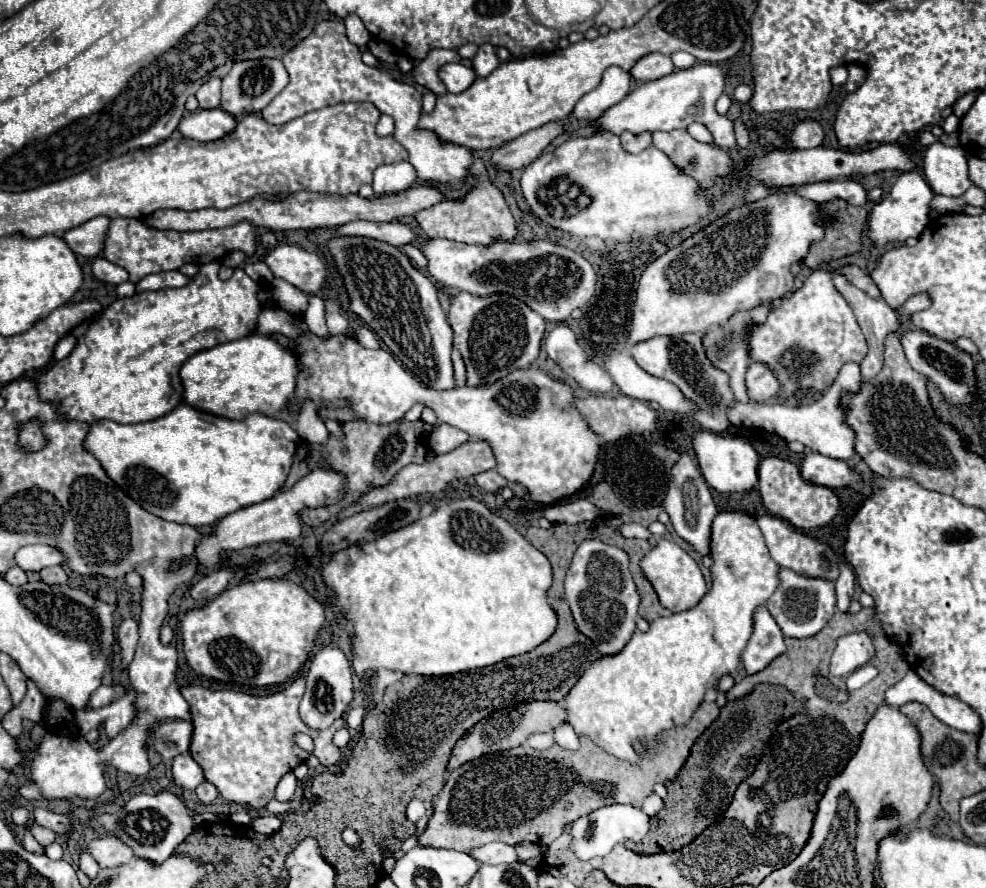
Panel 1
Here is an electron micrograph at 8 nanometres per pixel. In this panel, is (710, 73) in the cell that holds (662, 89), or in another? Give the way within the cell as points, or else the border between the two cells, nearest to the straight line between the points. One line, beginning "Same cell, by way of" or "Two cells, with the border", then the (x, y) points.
Same cell, by way of (685, 83)

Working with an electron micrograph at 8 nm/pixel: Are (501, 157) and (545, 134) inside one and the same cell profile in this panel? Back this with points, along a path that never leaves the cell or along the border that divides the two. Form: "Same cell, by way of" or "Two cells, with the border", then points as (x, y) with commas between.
Same cell, by way of (507, 160)

